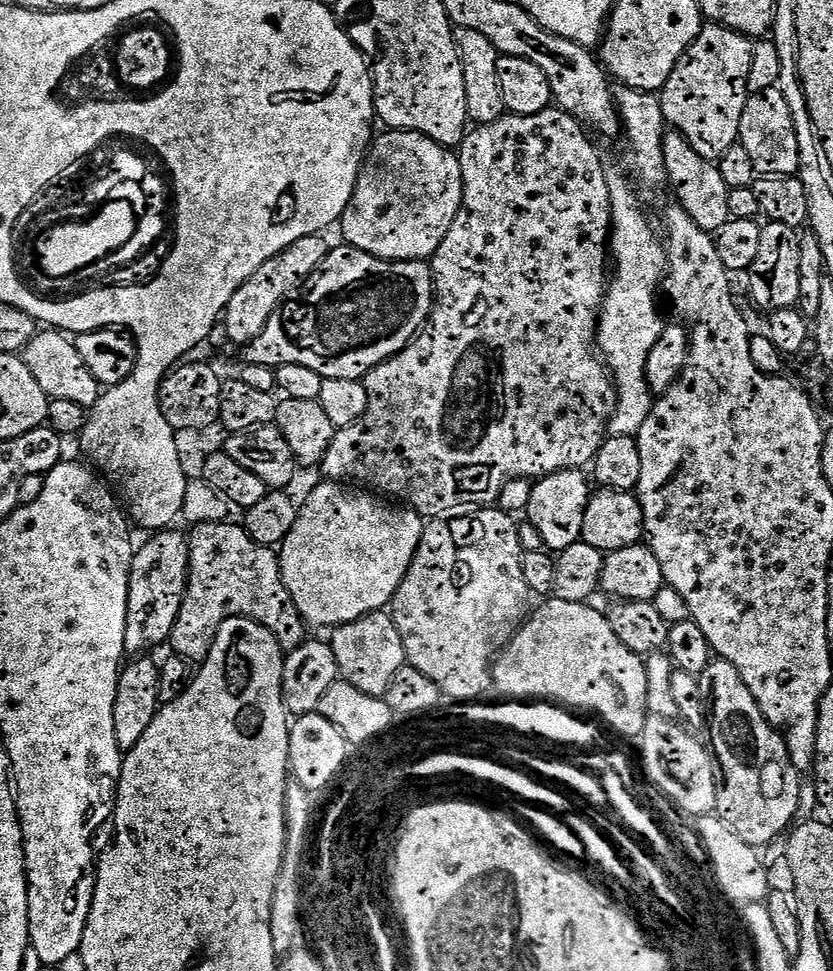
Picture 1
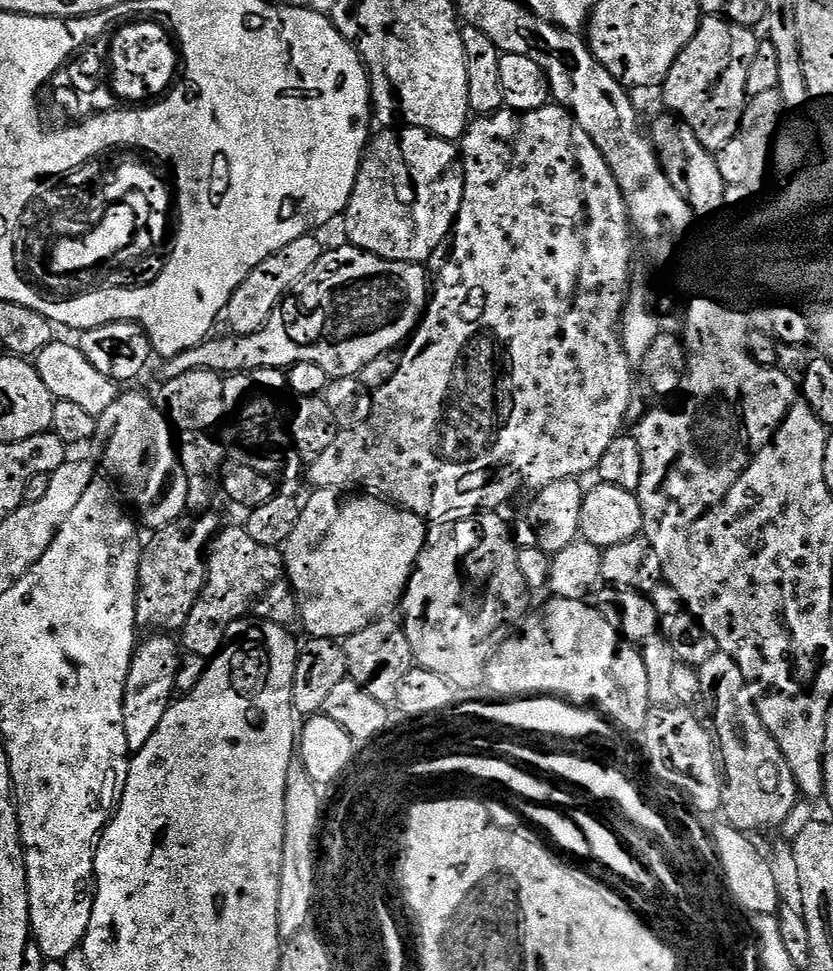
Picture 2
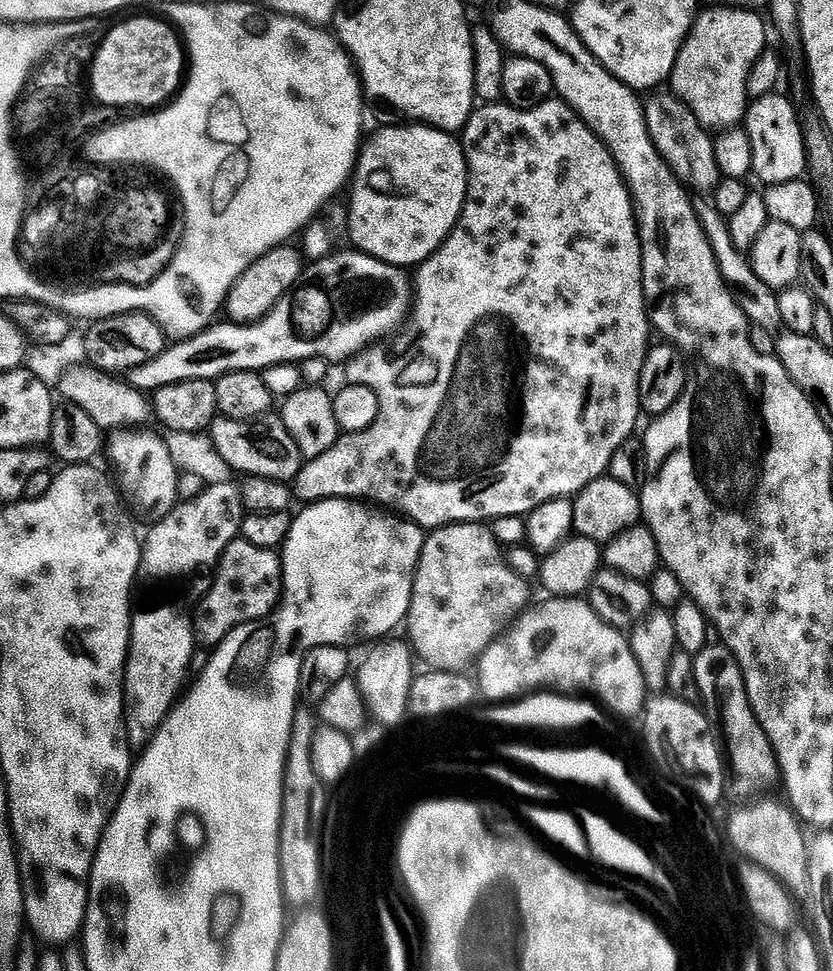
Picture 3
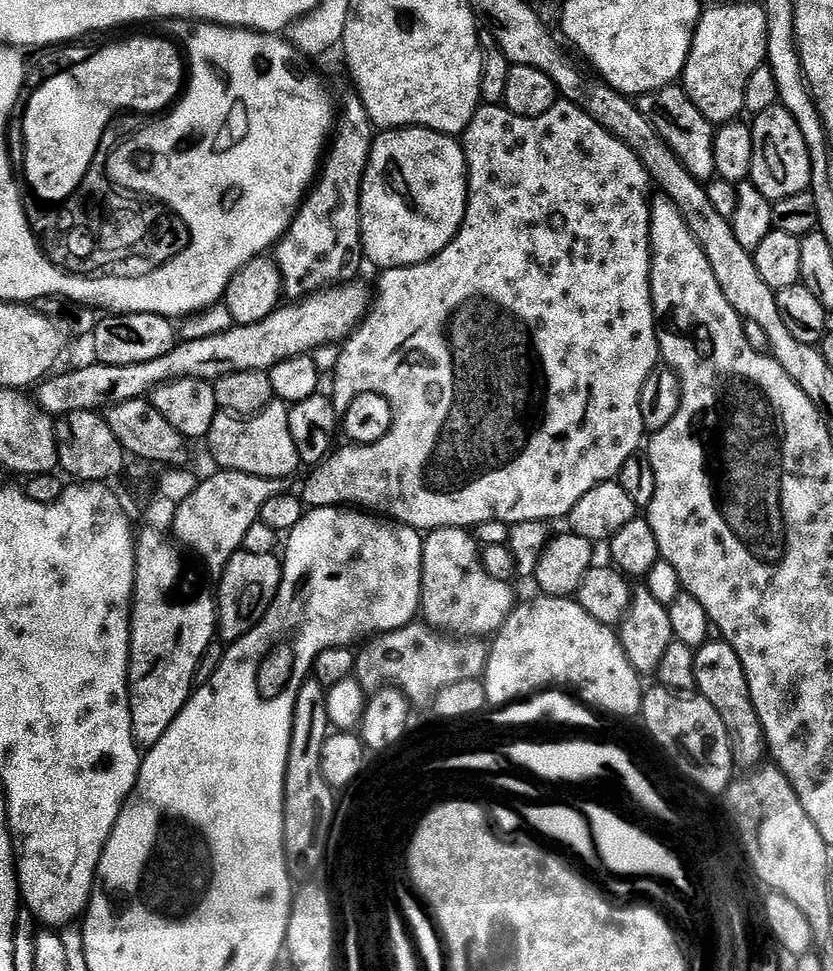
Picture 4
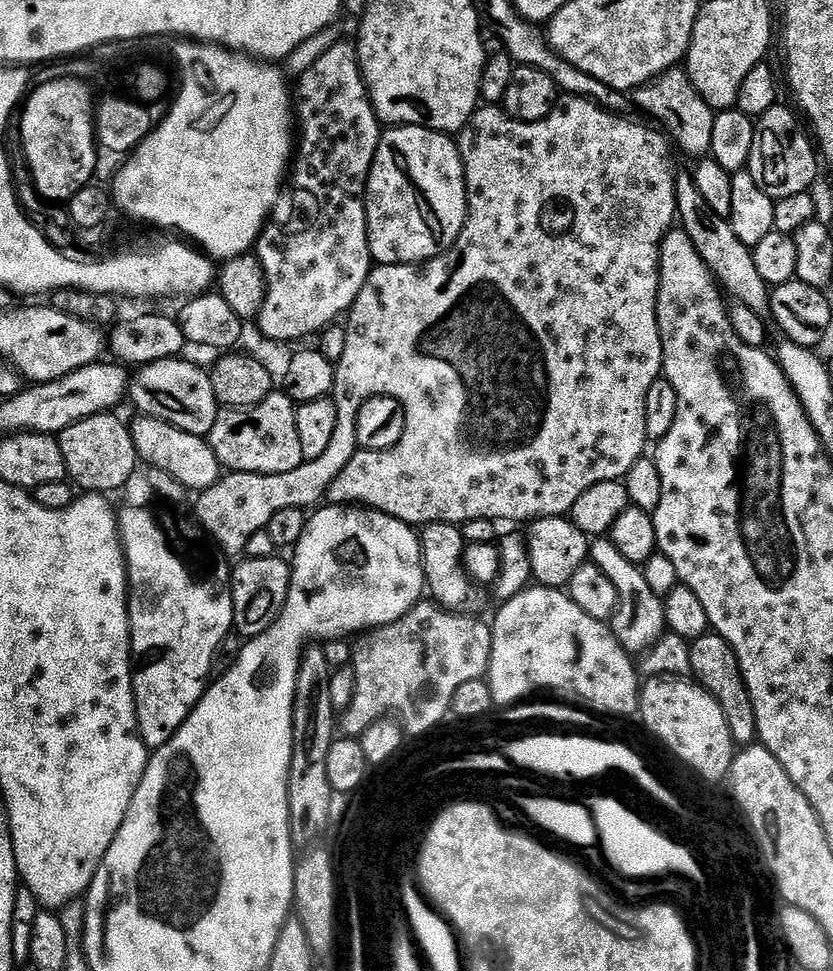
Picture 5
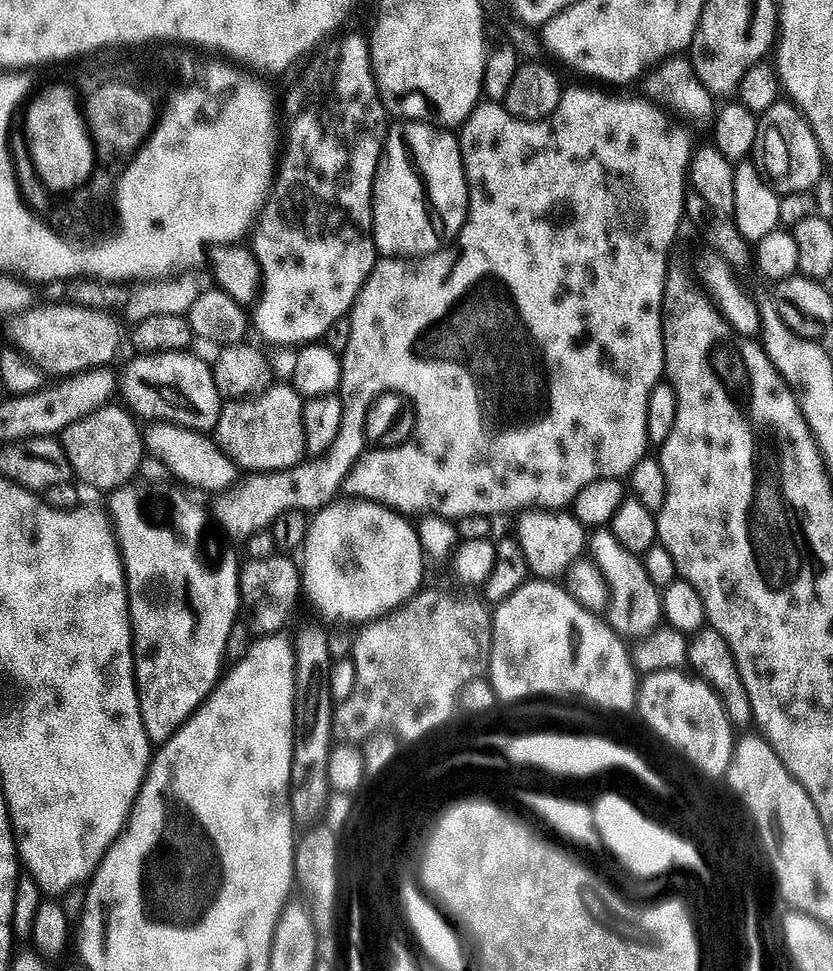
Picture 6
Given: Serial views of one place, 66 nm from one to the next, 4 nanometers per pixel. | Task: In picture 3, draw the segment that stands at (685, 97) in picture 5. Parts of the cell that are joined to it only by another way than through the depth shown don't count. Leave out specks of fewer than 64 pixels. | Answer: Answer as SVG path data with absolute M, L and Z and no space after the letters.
M652 94L649 100L643 101L646 126L650 130L650 138L659 150L660 157L668 164L668 168L685 189L696 192L711 193L719 187L722 177L715 161L715 146L709 129L700 125L698 118L677 96Z

